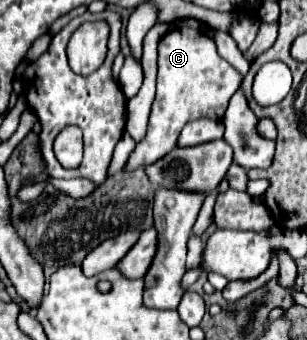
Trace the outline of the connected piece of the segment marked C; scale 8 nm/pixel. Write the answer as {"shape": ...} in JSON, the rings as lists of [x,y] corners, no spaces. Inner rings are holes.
{"shape":[[[172,28],[158,42],[158,80],[156,80],[156,98],[152,102],[148,134],[142,142],[136,144],[134,152],[128,158],[126,168],[136,170],[144,168],[166,156],[176,144],[182,128],[198,118],[222,120],[228,100],[240,88],[242,76],[218,56],[214,40],[194,28]]]}

